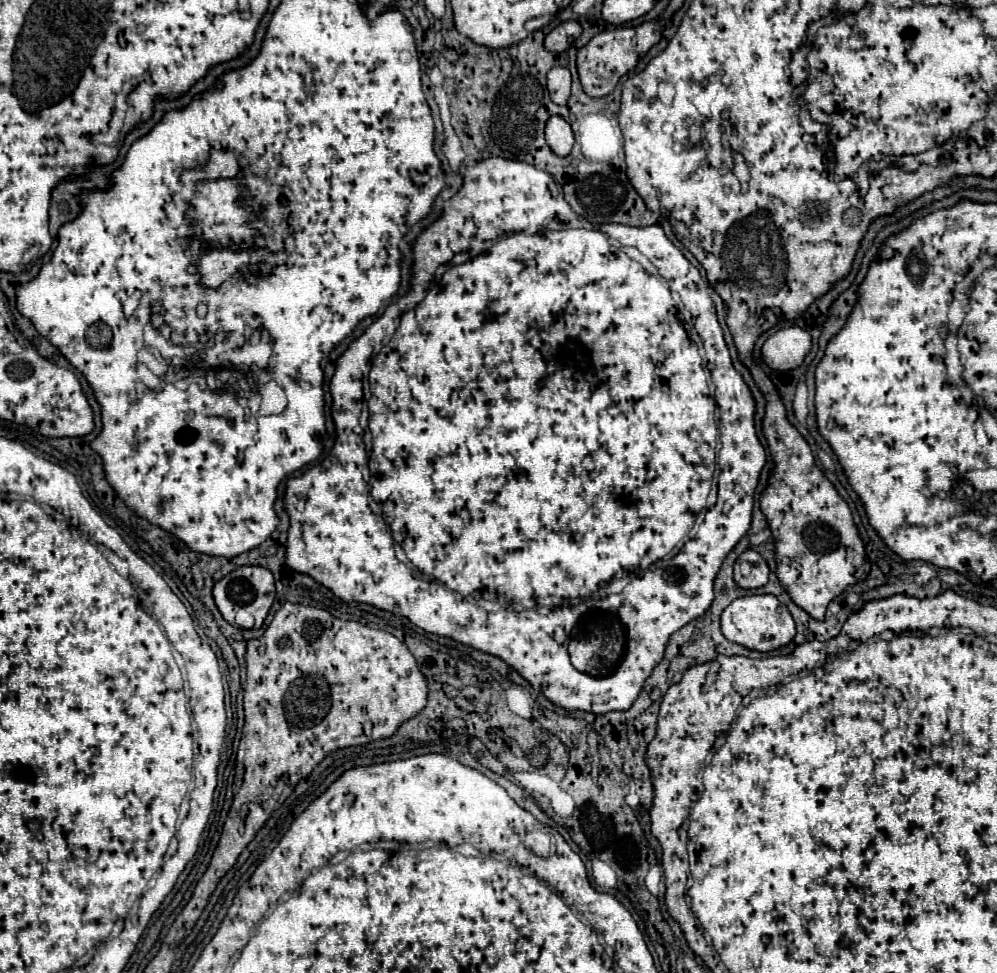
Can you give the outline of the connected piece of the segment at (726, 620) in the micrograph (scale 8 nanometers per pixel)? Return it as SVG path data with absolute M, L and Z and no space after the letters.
M750 594L750 596L736 598L730 606L724 608L720 618L720 628L730 642L736 642L740 646L758 652L770 652L780 646L786 646L796 634L794 620L788 608L772 594Z

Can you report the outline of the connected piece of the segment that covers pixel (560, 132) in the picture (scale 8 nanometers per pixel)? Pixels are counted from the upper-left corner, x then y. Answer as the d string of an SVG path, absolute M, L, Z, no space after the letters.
M552 116L546 124L546 142L554 154L568 156L574 146L574 132L570 124L560 116Z

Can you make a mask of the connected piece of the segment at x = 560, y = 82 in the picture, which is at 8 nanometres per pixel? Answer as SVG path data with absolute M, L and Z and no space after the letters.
M552 68L548 72L548 92L552 102L566 104L570 98L570 72L568 68Z

